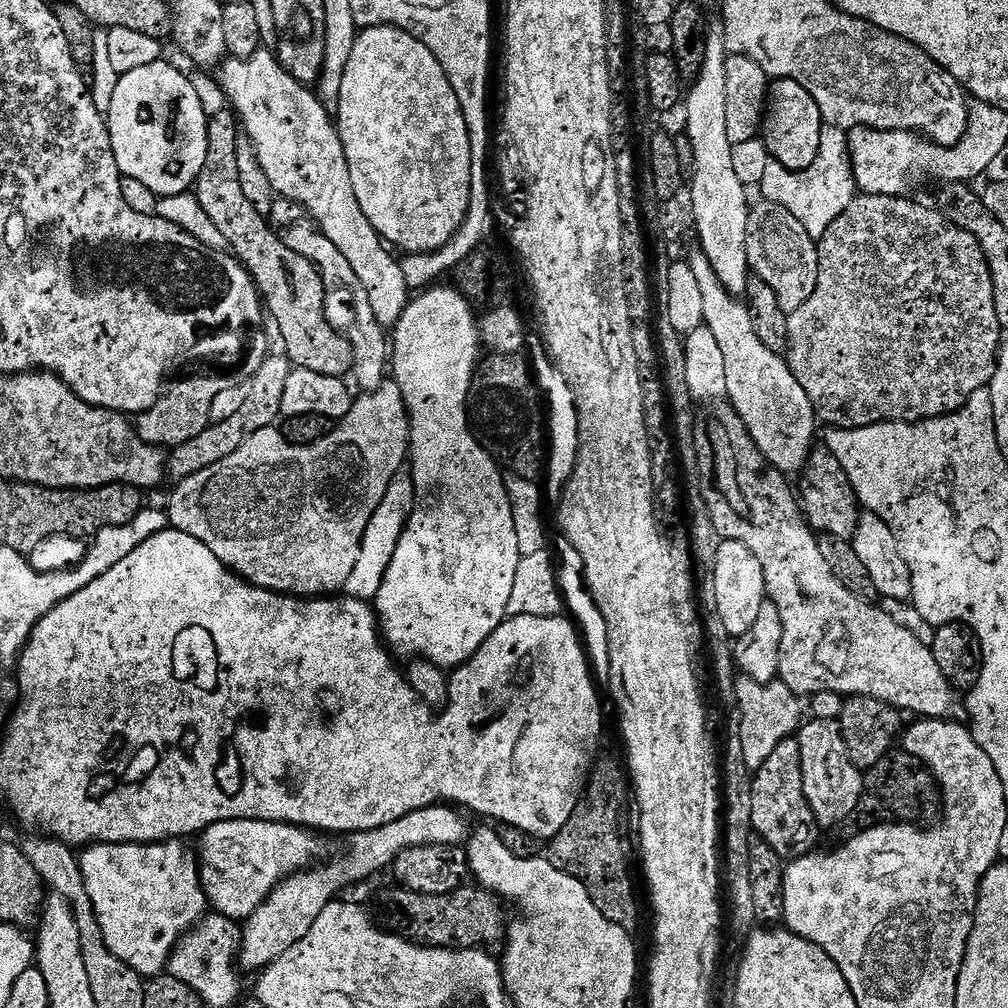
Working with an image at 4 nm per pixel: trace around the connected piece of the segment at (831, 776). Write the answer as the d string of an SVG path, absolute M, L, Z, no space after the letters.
M811 719L810 723L807 721L799 729L796 739L800 743L800 765L804 775L804 793L817 825L821 829L832 828L835 824L840 823L843 825L851 817L854 806L858 806L858 802L864 797L865 773L856 768L852 759L848 757L839 721L837 719Z

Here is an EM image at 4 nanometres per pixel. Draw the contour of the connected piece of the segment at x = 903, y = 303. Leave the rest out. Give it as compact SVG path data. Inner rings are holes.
M858 194L850 202L850 206L846 206L846 210L842 210L842 214L838 214L838 218L834 218L834 222L826 230L824 236L818 240L818 282L814 286L814 294L810 294L810 298L802 306L798 306L798 310L788 313L788 347L786 349L786 359L788 369L794 374L794 378L798 378L798 382L802 386L802 390L806 390L806 394L810 398L812 408L816 411L817 417L821 421L825 420L825 425L834 428L865 428L871 424L883 424L885 422L919 422L925 418L934 416L943 416L949 412L957 412L958 409L964 407L968 403L968 399L978 390L987 388L992 382L992 375L996 369L996 359L1000 353L1000 345L1002 343L1002 329L1000 319L997 316L997 306L994 302L994 286L992 285L992 269L990 267L989 257L984 257L984 252L980 249L980 244L976 241L976 236L972 232L967 232L967 227L953 224L951 219L945 213L937 210L935 207L927 208L924 204L915 204L911 198L903 196L888 195L872 195Z

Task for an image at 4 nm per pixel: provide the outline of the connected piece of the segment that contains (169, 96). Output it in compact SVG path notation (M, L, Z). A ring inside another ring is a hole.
M155 60L150 62L150 66L130 70L120 77L106 113L112 153L120 167L121 177L137 180L149 193L153 192L156 198L187 193L200 176L208 149L210 116L207 111L204 113L205 101L200 98L195 83L188 81L174 65L167 64L166 60Z

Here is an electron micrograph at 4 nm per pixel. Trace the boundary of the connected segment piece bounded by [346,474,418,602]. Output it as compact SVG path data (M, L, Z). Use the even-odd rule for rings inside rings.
M404 474L392 481L392 485L386 490L386 498L382 498L378 510L374 510L366 526L366 534L360 543L358 564L354 566L354 574L350 574L346 585L347 595L353 596L355 600L375 601L382 586L382 578L390 566L390 558L394 558L398 538L402 538L408 518L417 503L416 485L412 483L411 475Z

